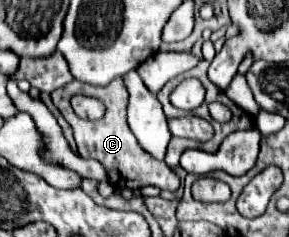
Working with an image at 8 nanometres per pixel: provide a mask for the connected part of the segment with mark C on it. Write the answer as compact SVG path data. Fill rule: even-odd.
M115 79L105 87L93 87L93 85L83 85L81 81L71 81L71 85L65 85L61 89L55 89L51 93L53 105L63 113L65 121L73 127L73 135L77 141L77 151L83 159L97 159L107 175L109 181L113 183L113 187L117 189L141 189L145 185L155 185L159 189L167 189L167 191L177 191L180 187L180 178L171 171L171 169L163 169L163 161L155 161L155 158L147 153L144 149L139 149L139 143L135 141L135 135L131 133L129 125L127 125L127 89L123 89L123 79ZM75 95L89 95L99 99L105 105L105 117L101 121L83 121L79 119L71 105L69 99Z

